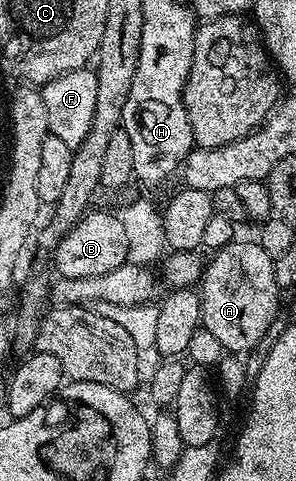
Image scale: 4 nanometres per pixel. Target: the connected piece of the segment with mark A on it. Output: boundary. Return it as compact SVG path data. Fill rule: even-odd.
M256 241L230 242L209 257L200 280L201 326L220 340L223 352L249 353L279 318L275 260Z

